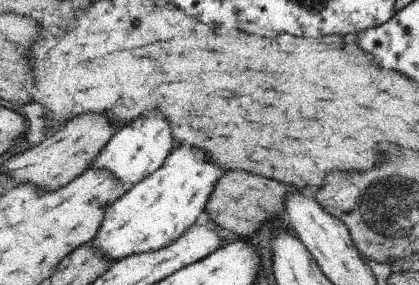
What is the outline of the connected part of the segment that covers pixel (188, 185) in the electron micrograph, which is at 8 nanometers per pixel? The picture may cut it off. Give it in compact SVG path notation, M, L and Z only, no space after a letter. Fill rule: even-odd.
M175 145L164 163L107 207L101 228L91 242L112 262L163 248L184 235L206 208L210 194L225 171L187 145Z

